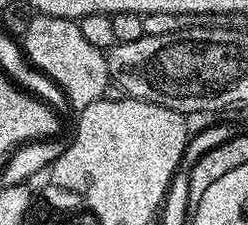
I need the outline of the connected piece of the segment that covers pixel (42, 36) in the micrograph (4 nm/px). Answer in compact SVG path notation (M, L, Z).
M32 16L29 27L21 38L21 48L28 61L46 73L59 85L59 90L67 97L67 104L78 111L89 107L89 103L100 100L109 88L107 58L104 50L93 47L85 35L81 35L78 20L70 17Z

